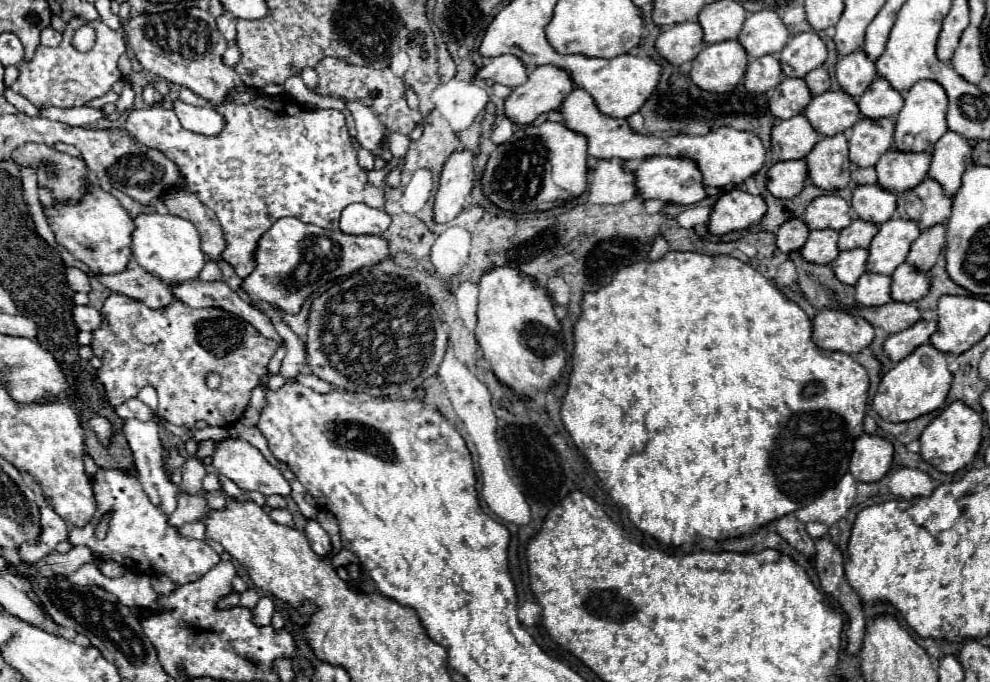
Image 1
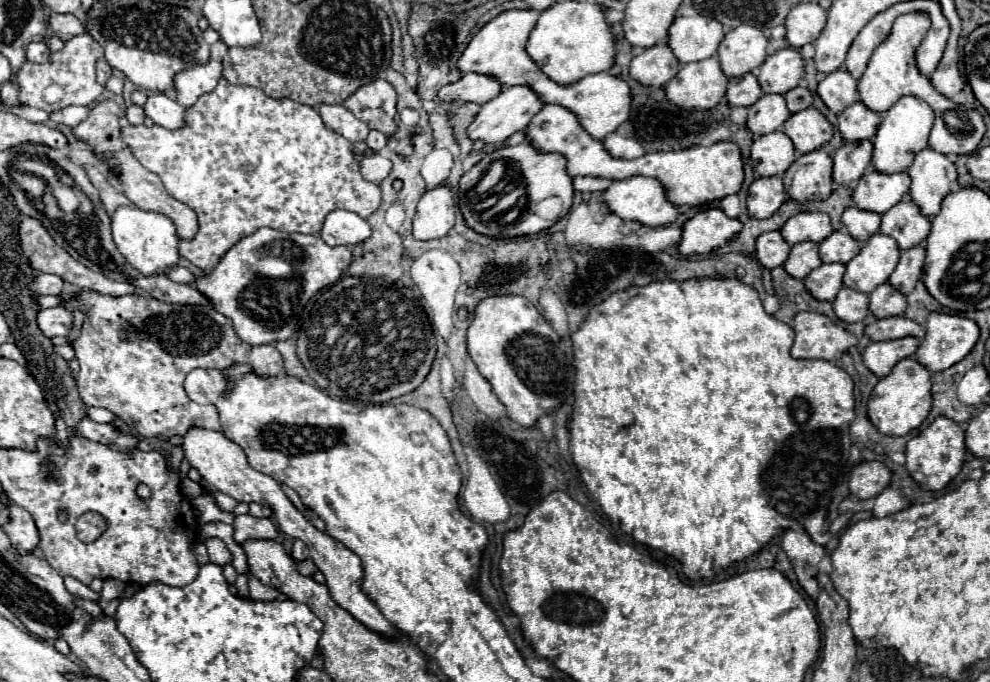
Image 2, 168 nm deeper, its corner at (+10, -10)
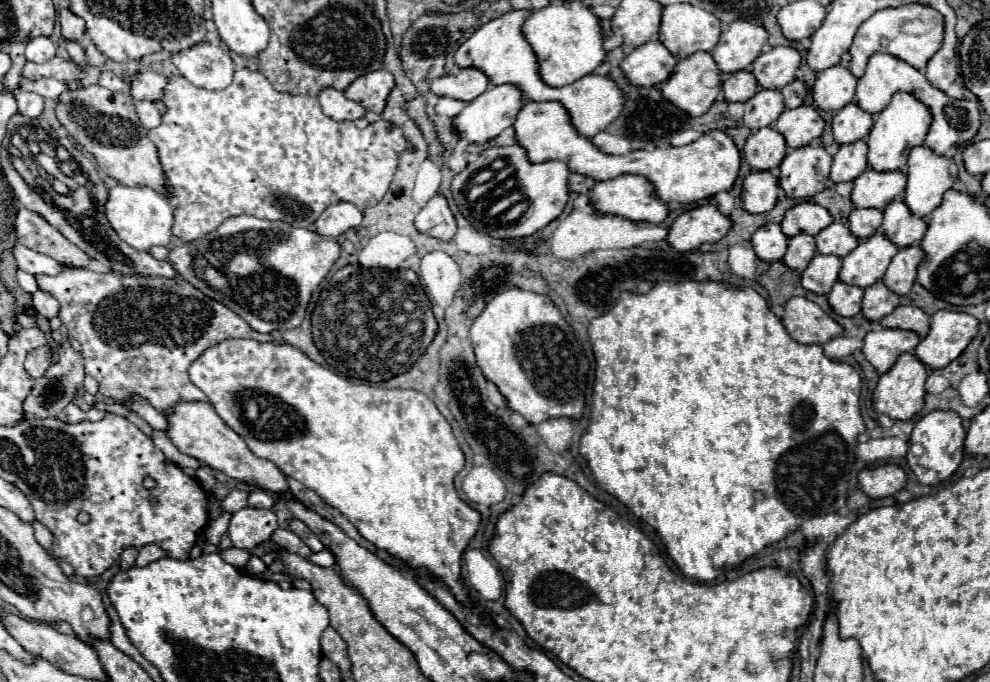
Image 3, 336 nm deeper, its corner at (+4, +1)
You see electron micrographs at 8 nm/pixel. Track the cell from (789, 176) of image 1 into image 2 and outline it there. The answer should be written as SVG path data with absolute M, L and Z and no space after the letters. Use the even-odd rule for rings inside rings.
M758 177L748 187L748 211L752 217L772 217L788 199L780 177Z

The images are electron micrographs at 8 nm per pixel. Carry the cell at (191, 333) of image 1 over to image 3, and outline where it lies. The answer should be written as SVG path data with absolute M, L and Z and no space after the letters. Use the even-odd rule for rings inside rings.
M66 268L66 270L62 270L62 272L56 274L56 276L44 276L44 274L38 274L38 276L36 276L36 282L38 282L38 288L40 288L40 290L52 294L52 296L60 302L58 318L60 318L62 324L66 326L68 336L80 342L80 346L82 346L82 356L84 356L84 368L86 368L86 374L90 374L90 376L94 376L94 378L98 380L98 384L100 384L100 394L102 394L102 396L112 398L112 400L116 400L116 402L130 404L130 394L136 392L136 394L144 396L156 410L164 412L164 410L168 410L170 406L174 406L174 404L178 404L178 402L206 400L204 392L202 392L200 388L196 388L196 386L190 382L190 378L188 378L188 366L190 366L190 364L192 364L206 348L210 348L212 344L216 344L216 342L220 342L220 340L224 340L224 338L252 338L252 340L260 340L260 342L274 342L274 338L272 338L270 334L260 334L260 332L252 330L252 328L250 328L236 312L232 312L232 310L226 308L224 304L220 304L220 302L216 302L216 300L204 296L200 290L196 290L192 284L184 282L182 278L178 278L178 280L176 280L176 278L152 278L152 276L140 276L140 274L136 274L136 276L122 276L122 274L118 274L118 272L98 274L98 272L88 270L88 268ZM136 338L146 338L146 342L140 344L140 346L136 346Z

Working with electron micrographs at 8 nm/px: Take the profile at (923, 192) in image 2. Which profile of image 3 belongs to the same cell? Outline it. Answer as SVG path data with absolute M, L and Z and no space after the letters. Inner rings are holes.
M926 146L912 148L910 154L908 154L908 164L906 166L908 166L908 172L906 172L908 174L908 184L906 184L906 190L904 190L904 204L910 208L910 212L914 216L920 216L920 218L930 216L932 210L936 206L940 206L942 194L946 190L950 190L952 184L956 182L958 168L950 158L938 156L932 150L928 150Z

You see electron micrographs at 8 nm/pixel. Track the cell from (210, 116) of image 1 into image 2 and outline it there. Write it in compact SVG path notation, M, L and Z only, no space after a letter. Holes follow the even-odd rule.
M164 93L148 97L144 111L146 111L146 117L150 117L156 125L160 125L164 129L186 127L186 109L182 109L176 101L172 101Z

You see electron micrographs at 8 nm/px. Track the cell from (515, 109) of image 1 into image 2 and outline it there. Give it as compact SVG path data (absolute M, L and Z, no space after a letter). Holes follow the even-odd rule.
M514 85L514 87L506 87L502 89L502 93L484 103L480 113L476 115L474 123L468 127L468 137L470 139L480 139L484 143L502 143L504 139L508 139L512 133L516 131L524 131L528 127L528 123L532 121L532 117L544 107L544 101L540 97L540 93L536 93L532 87L528 85Z

